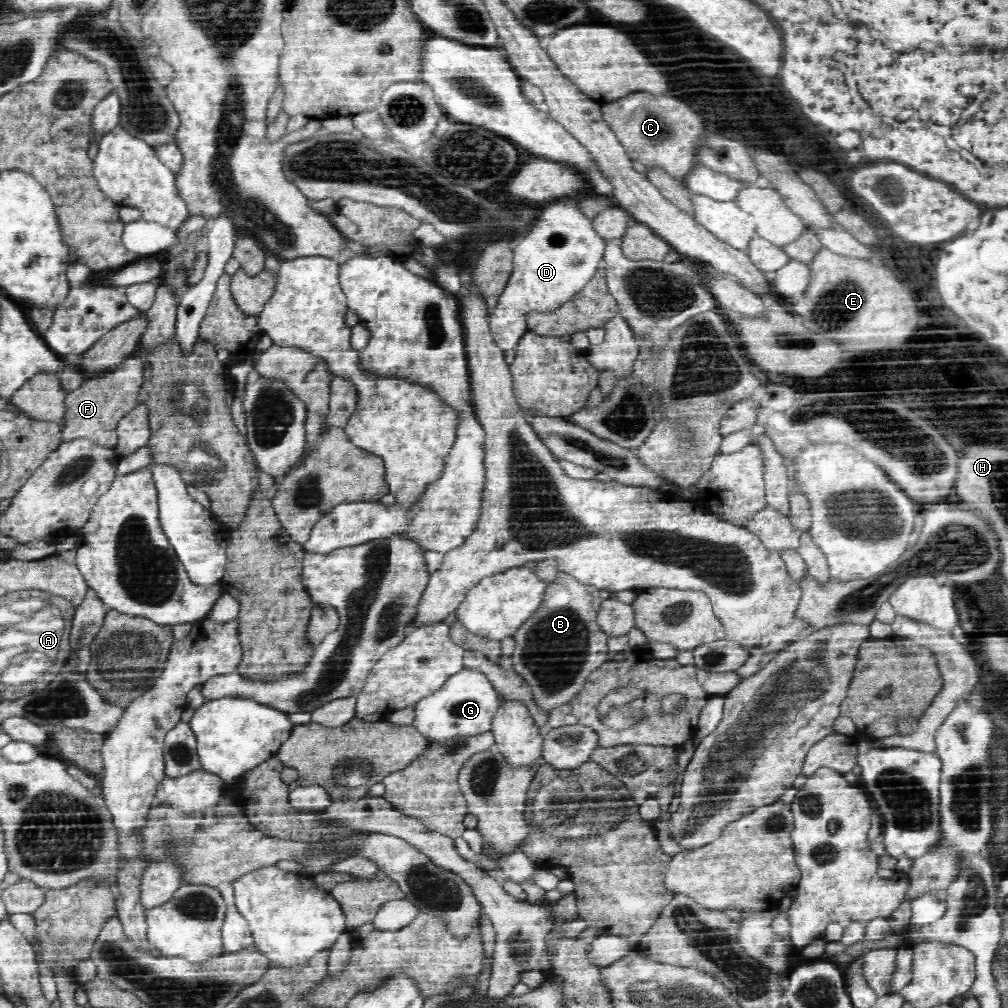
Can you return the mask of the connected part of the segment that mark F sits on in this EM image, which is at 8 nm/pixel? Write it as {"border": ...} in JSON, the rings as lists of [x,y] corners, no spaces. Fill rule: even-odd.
{"border":[[[132,356],[118,364],[114,370],[98,377],[89,377],[80,388],[69,392],[64,400],[66,416],[61,428],[61,442],[86,438],[98,446],[114,447],[118,442],[117,427],[120,420],[138,405],[138,394],[143,383],[143,365]]]}

